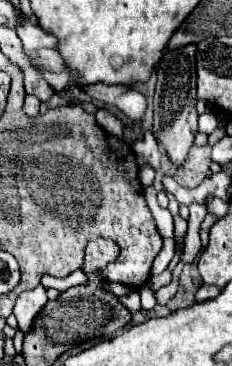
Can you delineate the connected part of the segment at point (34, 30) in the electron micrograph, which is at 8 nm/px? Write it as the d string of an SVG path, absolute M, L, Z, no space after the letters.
M24 21L18 27L18 37L22 39L24 49L40 49L40 47L50 47L50 49L58 49L58 39L52 33L44 33L38 25L34 25L32 21Z

